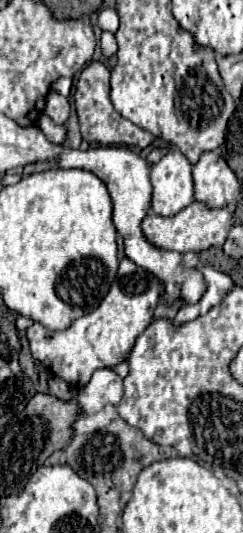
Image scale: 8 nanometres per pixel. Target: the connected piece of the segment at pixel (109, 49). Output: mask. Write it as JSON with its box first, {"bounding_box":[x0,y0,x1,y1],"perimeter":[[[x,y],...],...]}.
{"bounding_box":[100,32,118,58],"perimeter":[[[102,32],[102,38],[100,38],[100,46],[102,46],[102,54],[106,58],[114,56],[118,46],[116,46],[116,40],[114,40],[114,34],[112,32]]]}

